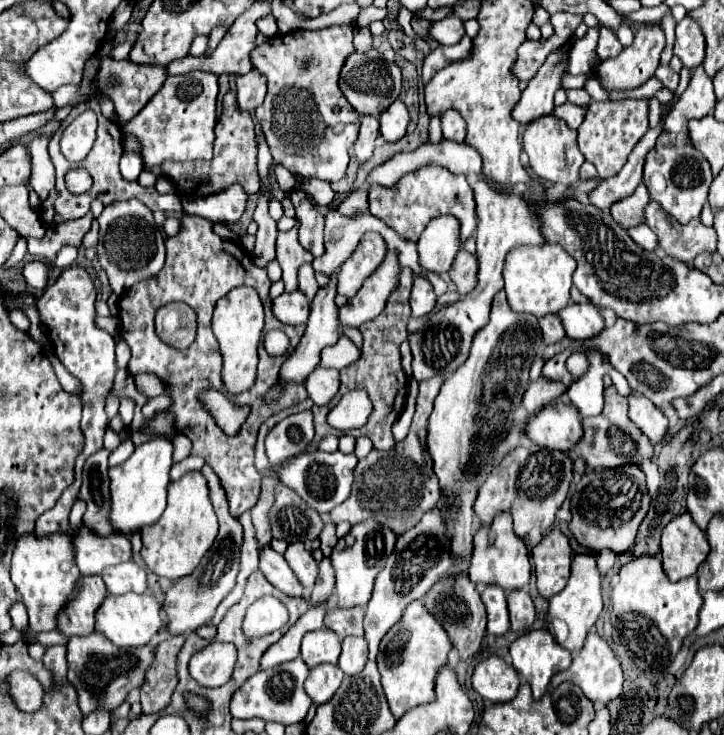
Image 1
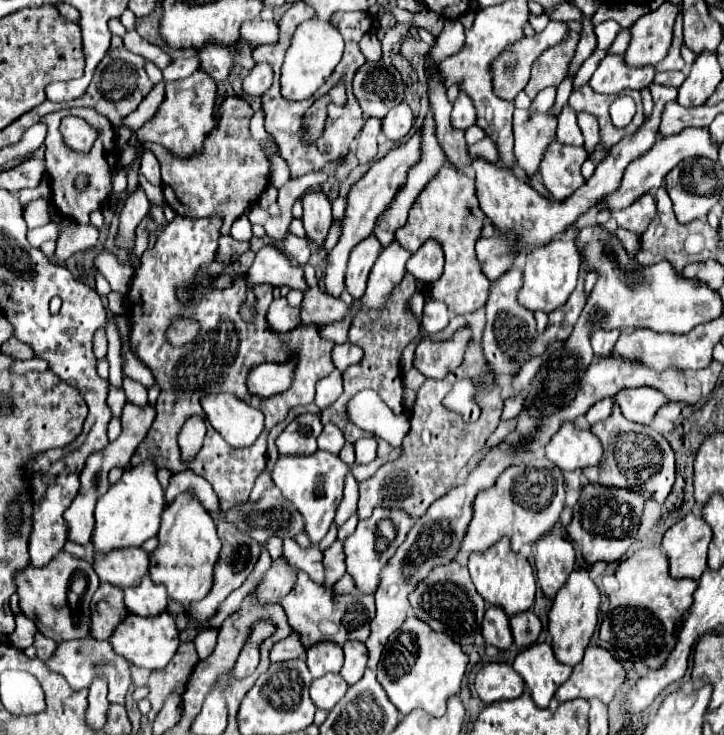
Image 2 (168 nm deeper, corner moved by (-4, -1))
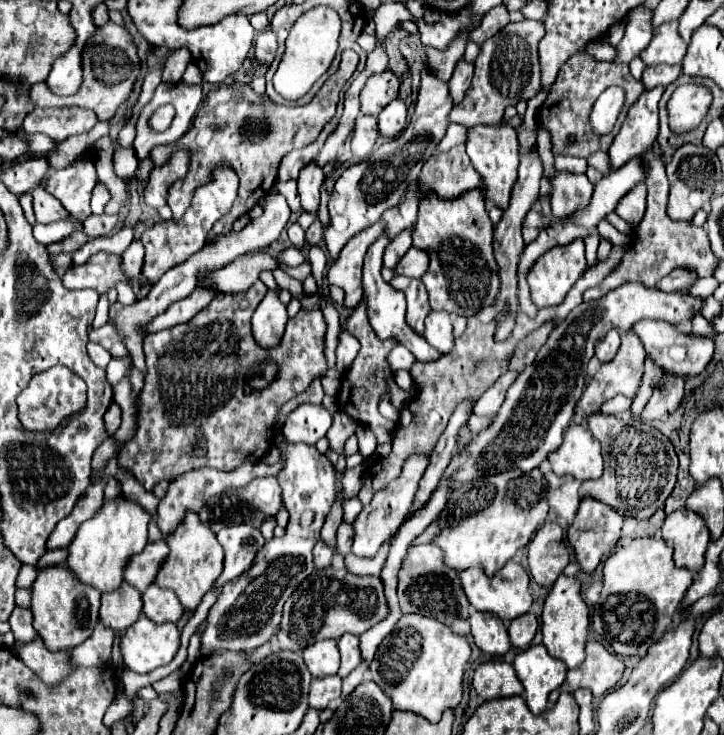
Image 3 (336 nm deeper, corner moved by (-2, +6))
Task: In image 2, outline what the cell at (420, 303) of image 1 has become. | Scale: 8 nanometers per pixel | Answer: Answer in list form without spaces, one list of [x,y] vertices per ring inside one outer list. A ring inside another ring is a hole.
[[[426,298],[424,304],[424,318],[422,318],[422,326],[428,334],[436,334],[440,330],[444,330],[450,322],[450,314],[448,308],[444,306],[444,302],[438,302],[434,298]]]

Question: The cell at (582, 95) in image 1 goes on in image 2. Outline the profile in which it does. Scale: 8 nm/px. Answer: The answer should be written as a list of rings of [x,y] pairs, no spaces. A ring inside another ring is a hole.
[[[582,112],[582,114],[578,114],[578,126],[580,126],[582,134],[584,134],[584,150],[588,154],[592,154],[596,150],[598,140],[600,140],[596,118],[592,114],[588,114],[588,112]]]

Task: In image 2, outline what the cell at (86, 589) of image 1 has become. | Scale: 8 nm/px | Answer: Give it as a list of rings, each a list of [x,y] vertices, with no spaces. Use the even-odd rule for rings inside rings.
[[[102,584],[102,588],[108,588],[106,596],[98,596],[94,600],[94,610],[92,610],[92,630],[90,634],[96,640],[108,640],[112,636],[112,630],[128,616],[128,608],[124,606],[124,590]]]

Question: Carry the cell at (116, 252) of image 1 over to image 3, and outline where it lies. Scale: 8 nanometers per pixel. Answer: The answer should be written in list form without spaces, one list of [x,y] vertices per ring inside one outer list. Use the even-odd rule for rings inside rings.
[[[118,145],[114,151],[114,167],[116,167],[116,173],[130,173],[134,177],[136,169],[138,169],[138,159],[136,159],[134,151]]]

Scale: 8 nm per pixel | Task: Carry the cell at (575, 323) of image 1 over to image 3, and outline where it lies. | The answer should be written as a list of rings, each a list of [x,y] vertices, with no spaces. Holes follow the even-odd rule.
[[[610,329],[604,339],[596,341],[594,351],[596,351],[596,357],[598,357],[602,363],[606,363],[606,361],[614,359],[614,355],[618,353],[618,347],[620,347],[620,335],[618,335],[616,329]]]

